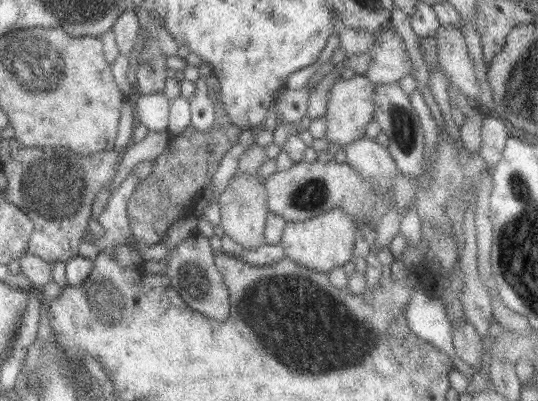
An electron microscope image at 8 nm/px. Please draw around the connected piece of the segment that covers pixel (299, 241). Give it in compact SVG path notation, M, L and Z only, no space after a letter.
M340 208L328 210L302 222L286 222L282 230L279 244L284 258L290 262L313 272L328 275L336 267L343 267L352 260L353 243L357 230L350 218Z

